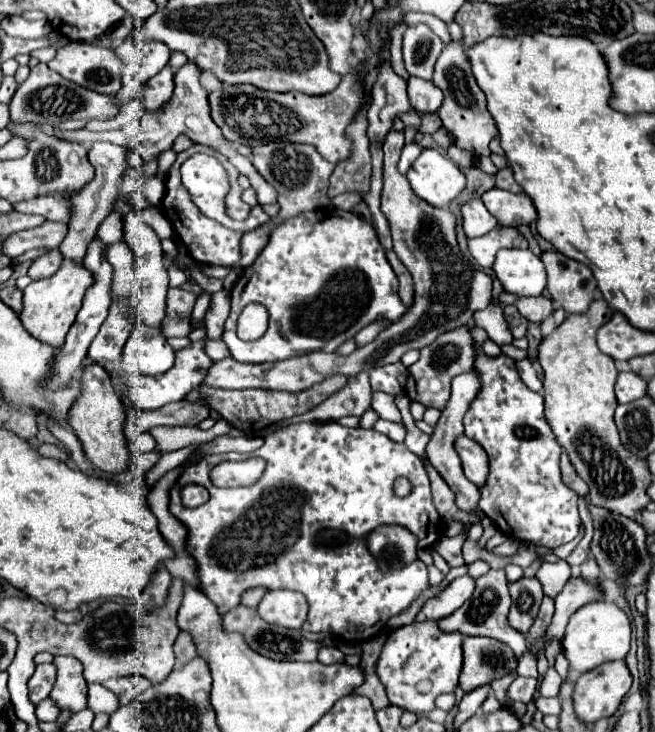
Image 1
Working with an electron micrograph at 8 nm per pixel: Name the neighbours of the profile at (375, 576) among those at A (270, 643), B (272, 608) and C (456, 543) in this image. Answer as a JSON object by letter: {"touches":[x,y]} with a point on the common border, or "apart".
{"A":{"touches":[230,609]},"B":{"touches":[298,592]},"C":{"touches":[437,540]}}

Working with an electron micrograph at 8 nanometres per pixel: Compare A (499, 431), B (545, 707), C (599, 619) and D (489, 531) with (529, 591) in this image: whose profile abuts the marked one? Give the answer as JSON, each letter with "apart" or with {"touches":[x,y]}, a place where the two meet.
{"A":"apart","B":"apart","C":"apart","D":"apart"}

